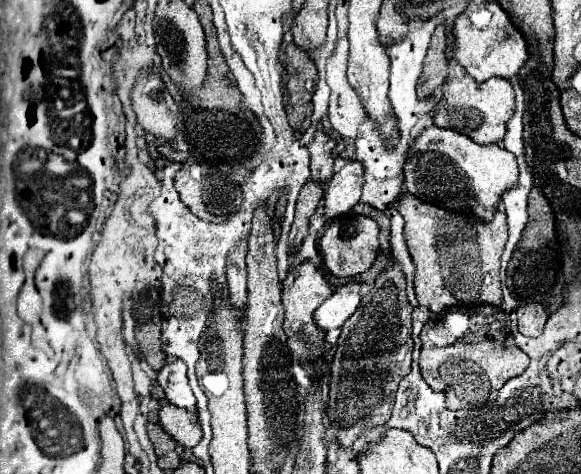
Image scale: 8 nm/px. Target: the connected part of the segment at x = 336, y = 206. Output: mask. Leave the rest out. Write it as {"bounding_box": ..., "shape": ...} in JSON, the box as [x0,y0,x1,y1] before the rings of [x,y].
{"bounding_box":[324,161,364,219],"shape":[[[348,161],[338,173],[334,173],[328,183],[328,191],[324,195],[326,219],[348,213],[360,201],[362,185],[364,185],[364,167],[360,161]]]}

